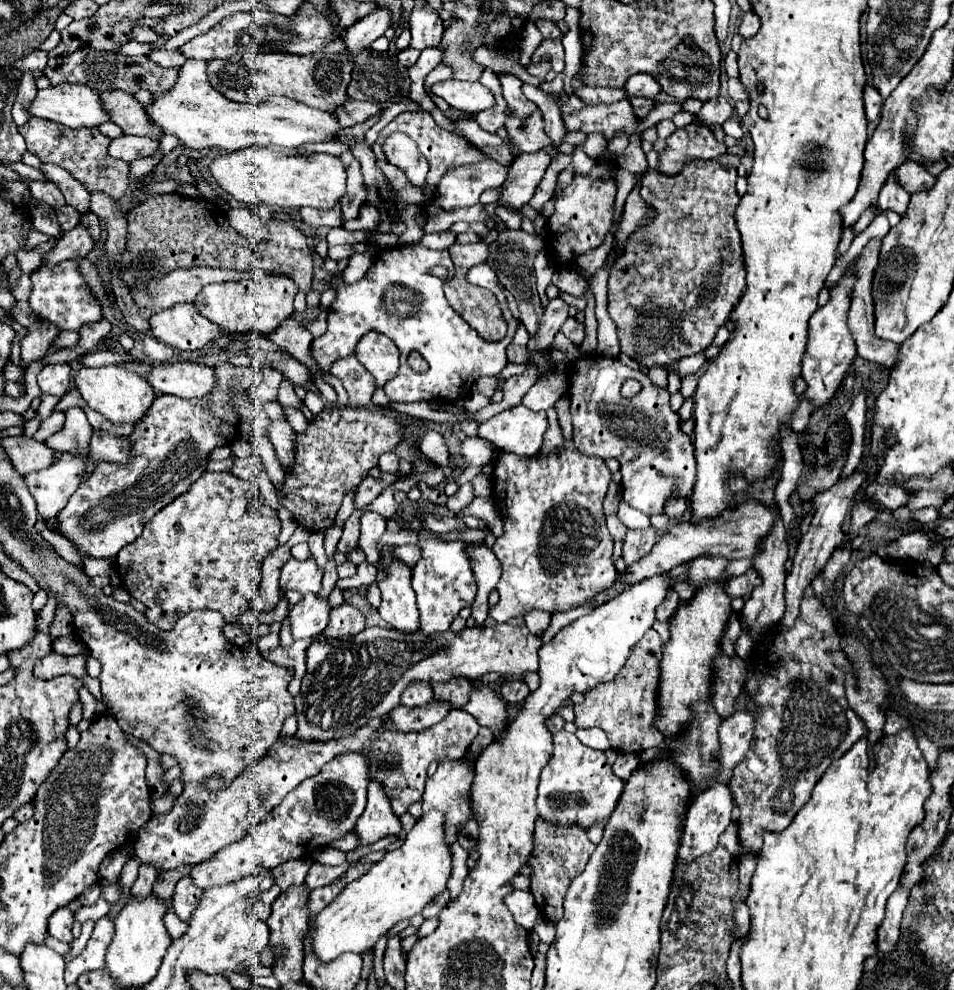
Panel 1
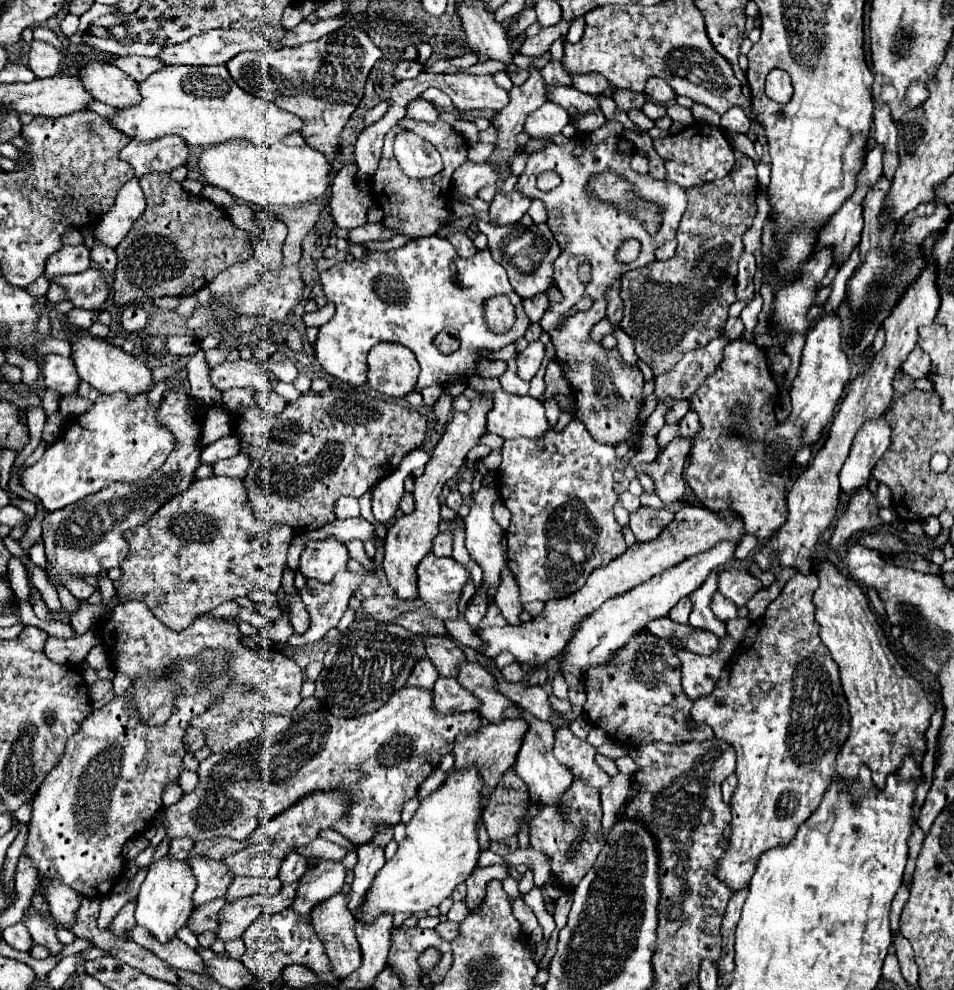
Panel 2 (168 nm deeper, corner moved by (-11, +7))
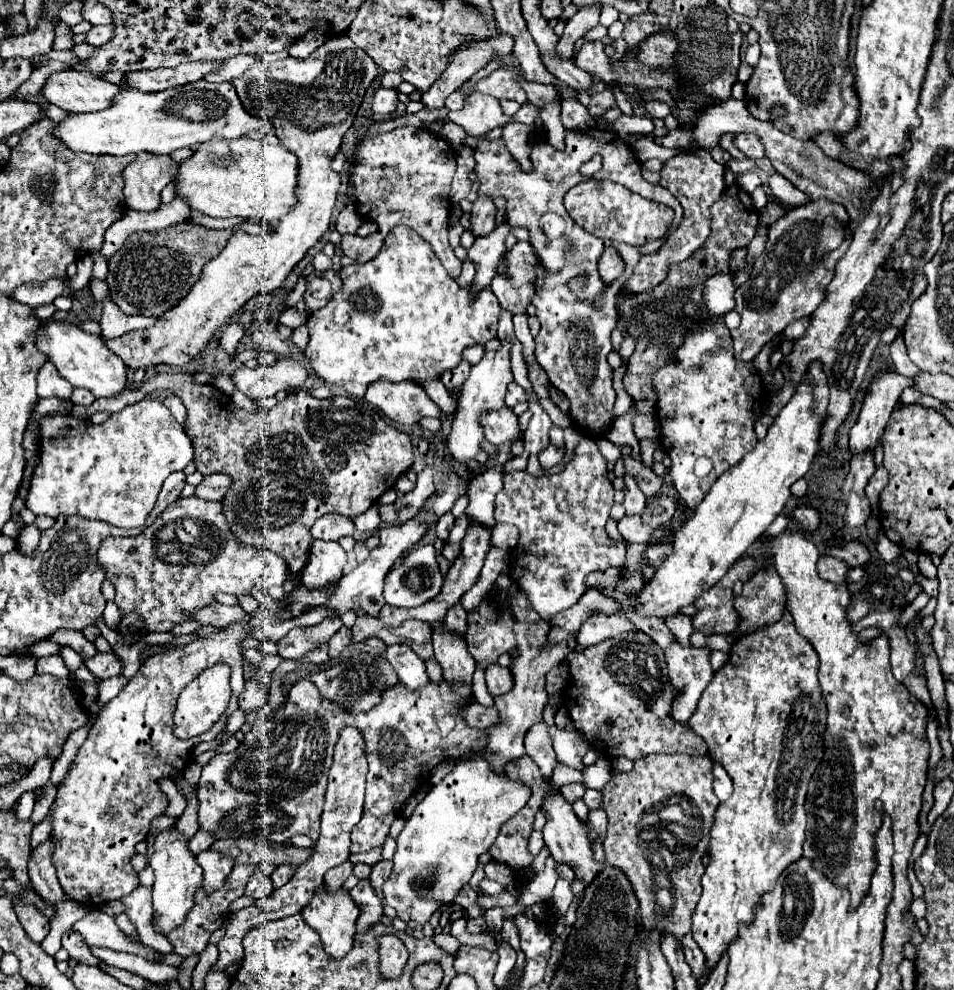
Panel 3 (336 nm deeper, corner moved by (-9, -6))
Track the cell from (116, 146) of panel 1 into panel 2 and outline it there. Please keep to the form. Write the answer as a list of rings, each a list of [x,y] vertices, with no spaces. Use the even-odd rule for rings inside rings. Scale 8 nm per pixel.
[[[175,135],[157,141],[133,139],[119,153],[119,157],[135,169],[137,179],[147,173],[169,173],[171,169],[183,165],[187,161],[187,155],[187,143]]]

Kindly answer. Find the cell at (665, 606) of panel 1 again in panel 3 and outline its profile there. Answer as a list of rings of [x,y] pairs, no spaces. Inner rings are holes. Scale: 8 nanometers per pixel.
[[[675,614],[671,618],[665,620],[667,628],[677,636],[679,644],[681,646],[691,646],[691,632],[693,632],[693,624],[691,624],[691,616],[685,616],[685,614]]]

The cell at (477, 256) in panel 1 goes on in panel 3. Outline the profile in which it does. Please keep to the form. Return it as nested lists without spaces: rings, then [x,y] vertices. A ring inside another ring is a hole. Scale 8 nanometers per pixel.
[[[401,126],[387,134],[365,140],[365,144],[359,146],[359,164],[353,168],[351,180],[355,184],[355,190],[351,192],[351,196],[357,204],[357,212],[377,222],[379,230],[375,234],[369,234],[367,238],[343,238],[341,248],[345,246],[345,254],[355,262],[373,260],[379,254],[391,228],[403,224],[415,230],[423,240],[427,240],[447,272],[457,278],[461,274],[463,262],[455,256],[447,240],[447,222],[451,210],[449,186],[457,168],[453,154],[455,152],[441,136],[415,126]]]

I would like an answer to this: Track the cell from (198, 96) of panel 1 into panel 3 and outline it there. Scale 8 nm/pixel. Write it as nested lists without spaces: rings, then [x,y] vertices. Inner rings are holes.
[[[197,80],[163,92],[121,90],[115,96],[115,106],[93,114],[71,114],[55,128],[55,136],[75,152],[115,156],[139,152],[171,154],[177,148],[197,150],[209,140],[233,140],[249,132],[267,134],[273,132],[273,126],[243,110],[233,84],[213,84],[207,80]]]

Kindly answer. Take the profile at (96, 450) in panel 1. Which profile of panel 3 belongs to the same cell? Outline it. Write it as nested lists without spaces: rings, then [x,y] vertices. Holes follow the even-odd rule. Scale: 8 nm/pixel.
[[[143,398],[141,402],[125,406],[121,412],[111,414],[103,424],[89,424],[71,414],[45,416],[39,422],[39,464],[31,478],[27,508],[33,514],[51,518],[75,514],[85,518],[99,518],[121,528],[137,528],[143,526],[145,518],[153,510],[163,480],[171,472],[183,470],[191,460],[191,438],[177,424],[163,402],[153,398]]]

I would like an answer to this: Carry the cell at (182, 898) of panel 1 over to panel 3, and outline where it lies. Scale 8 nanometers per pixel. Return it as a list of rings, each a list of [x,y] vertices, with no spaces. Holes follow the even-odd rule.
[[[205,850],[203,854],[199,854],[197,862],[203,868],[203,890],[207,894],[225,886],[227,876],[231,874],[233,864],[235,864],[225,854],[219,854],[219,852],[213,852],[213,850]]]

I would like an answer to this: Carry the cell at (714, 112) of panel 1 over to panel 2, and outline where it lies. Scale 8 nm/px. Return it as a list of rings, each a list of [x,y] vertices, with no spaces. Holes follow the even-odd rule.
[[[739,107],[729,109],[723,117],[721,117],[721,129],[725,129],[727,133],[749,133],[751,121],[745,117],[745,113]]]

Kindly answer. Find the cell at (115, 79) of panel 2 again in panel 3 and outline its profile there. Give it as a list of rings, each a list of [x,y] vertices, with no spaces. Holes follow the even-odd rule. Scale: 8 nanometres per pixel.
[[[63,70],[63,72],[55,72],[47,78],[45,86],[43,86],[43,94],[45,98],[67,110],[67,112],[75,112],[75,114],[87,114],[87,112],[99,112],[99,110],[105,110],[109,106],[113,106],[113,98],[121,92],[119,86],[107,82],[105,78],[101,76],[95,76],[91,72],[77,72],[77,70]]]

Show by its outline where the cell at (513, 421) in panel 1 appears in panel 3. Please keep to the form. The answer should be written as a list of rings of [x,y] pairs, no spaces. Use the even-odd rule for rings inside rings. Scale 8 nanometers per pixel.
[[[505,406],[503,410],[497,410],[495,414],[487,414],[483,418],[485,424],[485,438],[487,442],[501,446],[501,444],[515,444],[523,440],[521,428],[519,428],[519,416]]]

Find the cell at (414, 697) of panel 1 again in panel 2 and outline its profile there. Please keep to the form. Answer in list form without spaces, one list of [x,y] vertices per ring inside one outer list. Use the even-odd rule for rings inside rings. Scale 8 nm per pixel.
[[[421,657],[421,661],[417,661],[417,665],[413,667],[413,673],[409,675],[407,685],[415,685],[415,687],[423,687],[423,689],[431,691],[437,677],[439,677],[439,673],[437,673],[435,665],[429,661],[429,657]]]

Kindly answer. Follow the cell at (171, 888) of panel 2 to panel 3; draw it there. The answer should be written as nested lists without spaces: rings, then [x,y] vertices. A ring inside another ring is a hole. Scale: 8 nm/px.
[[[165,830],[155,838],[155,854],[151,856],[151,868],[155,874],[153,896],[153,930],[157,934],[169,934],[173,928],[185,922],[187,912],[193,906],[197,888],[201,886],[201,866],[187,850],[187,840],[177,830]]]

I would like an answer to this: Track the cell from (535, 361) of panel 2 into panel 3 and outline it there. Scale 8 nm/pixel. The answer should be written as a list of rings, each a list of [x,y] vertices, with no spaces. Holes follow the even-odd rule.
[[[511,382],[509,384],[509,388],[507,388],[507,396],[505,396],[505,402],[507,402],[507,406],[515,406],[515,404],[519,404],[519,402],[525,402],[527,400],[527,392],[517,384],[517,382]]]

